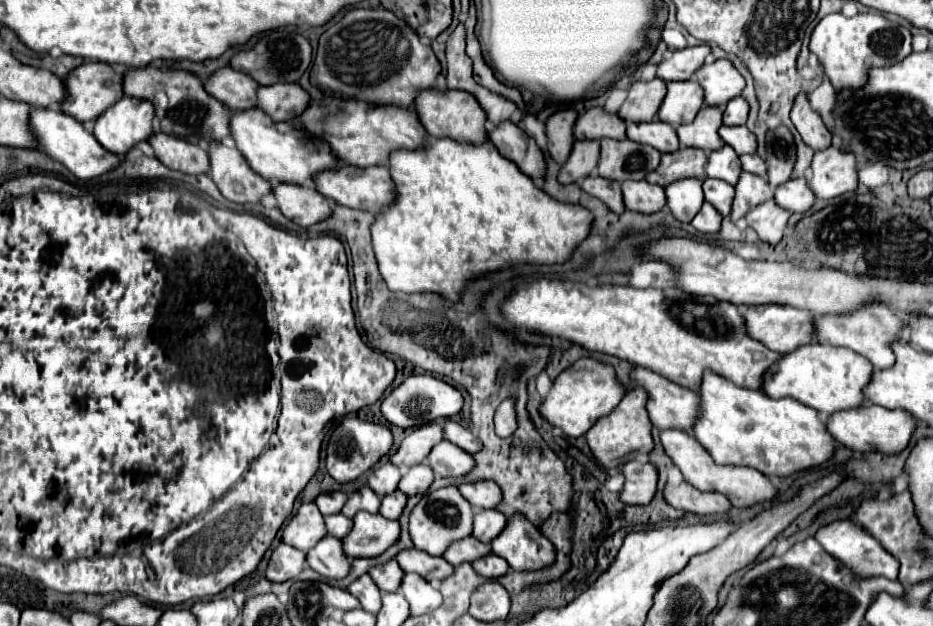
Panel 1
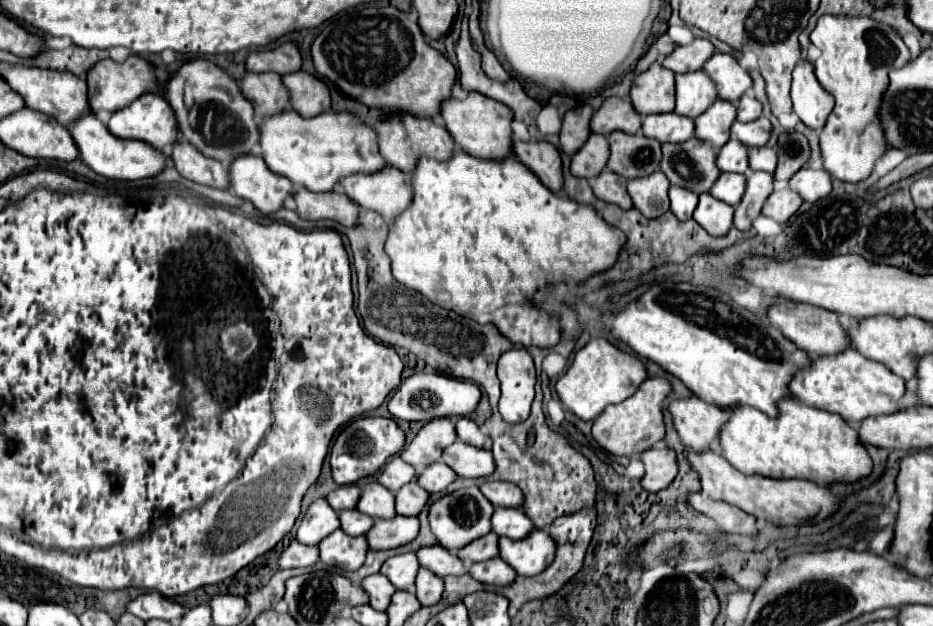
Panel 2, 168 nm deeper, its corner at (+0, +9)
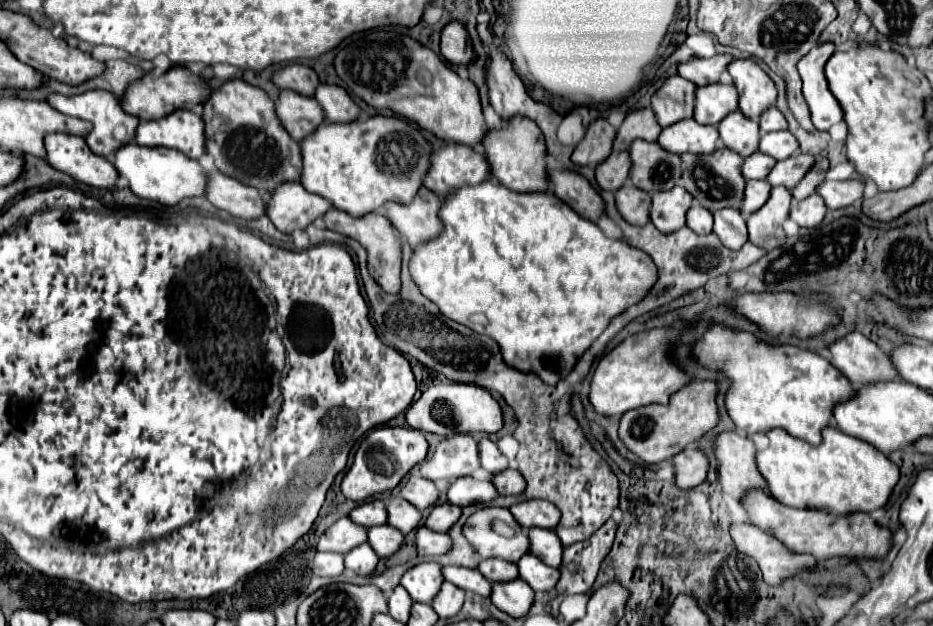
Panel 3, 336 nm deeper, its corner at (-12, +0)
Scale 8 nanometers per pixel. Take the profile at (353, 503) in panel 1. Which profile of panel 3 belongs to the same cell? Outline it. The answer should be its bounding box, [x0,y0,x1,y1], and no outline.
[386,496,422,534]

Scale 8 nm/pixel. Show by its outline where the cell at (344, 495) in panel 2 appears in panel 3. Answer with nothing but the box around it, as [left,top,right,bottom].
[350,500,388,528]

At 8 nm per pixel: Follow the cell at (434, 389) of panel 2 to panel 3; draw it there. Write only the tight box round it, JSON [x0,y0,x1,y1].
[406,384,504,436]

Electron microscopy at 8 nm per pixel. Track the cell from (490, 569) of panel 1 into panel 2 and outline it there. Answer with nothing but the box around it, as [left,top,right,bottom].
[470,557,516,585]

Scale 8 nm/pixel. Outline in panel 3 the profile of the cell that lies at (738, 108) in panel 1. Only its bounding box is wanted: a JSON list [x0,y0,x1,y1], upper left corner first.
[758,106,788,134]

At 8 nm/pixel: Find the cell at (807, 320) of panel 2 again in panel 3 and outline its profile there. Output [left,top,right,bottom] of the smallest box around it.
[830,332,898,388]

